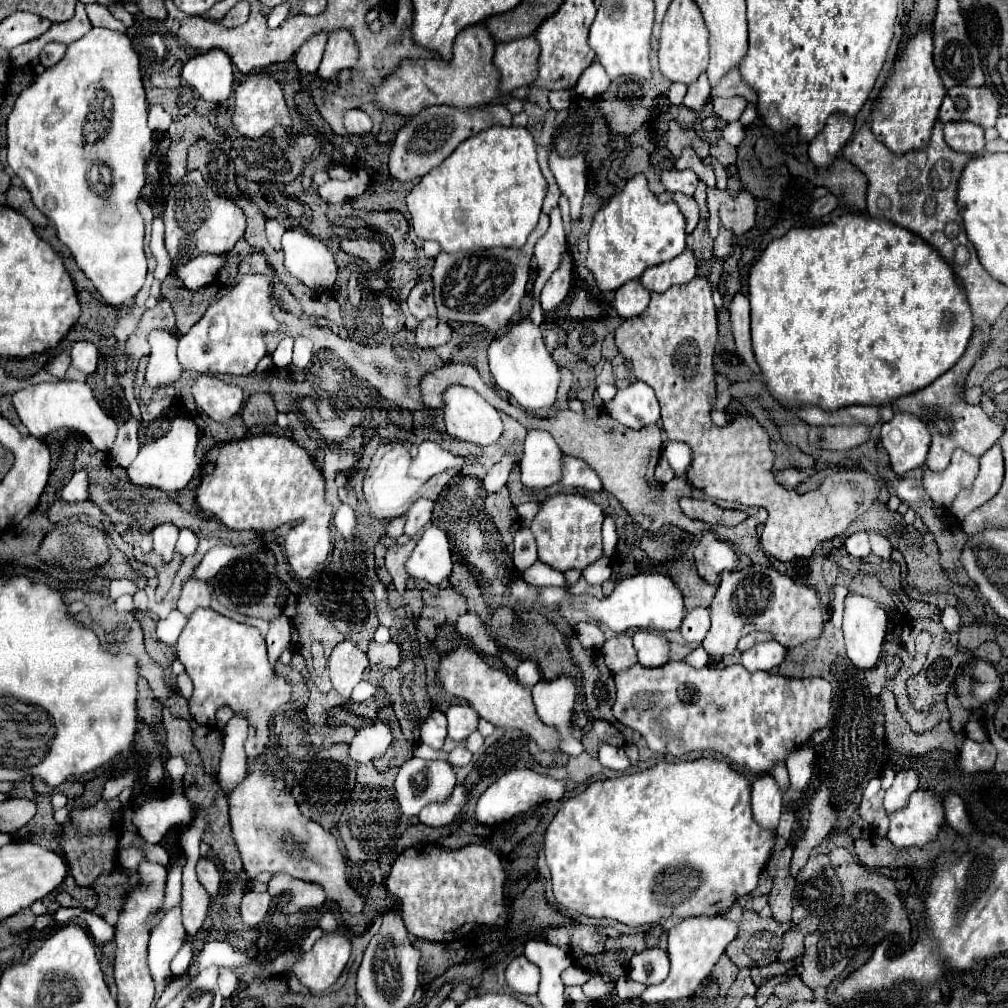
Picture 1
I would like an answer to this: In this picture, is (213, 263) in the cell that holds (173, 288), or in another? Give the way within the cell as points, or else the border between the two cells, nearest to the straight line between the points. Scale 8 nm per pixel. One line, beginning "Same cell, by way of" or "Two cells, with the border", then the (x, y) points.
Two cells, with the border (175, 271), (184, 283), (184, 286), (190, 290), (199, 290), (214, 283)

